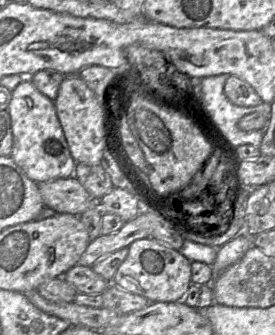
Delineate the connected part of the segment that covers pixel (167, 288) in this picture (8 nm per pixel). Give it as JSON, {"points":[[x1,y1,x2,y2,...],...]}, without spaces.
{"points":[[151,237,134,241,128,247,128,254,118,267,112,284,140,295,150,302,182,301,191,282,191,261,178,250]]}

